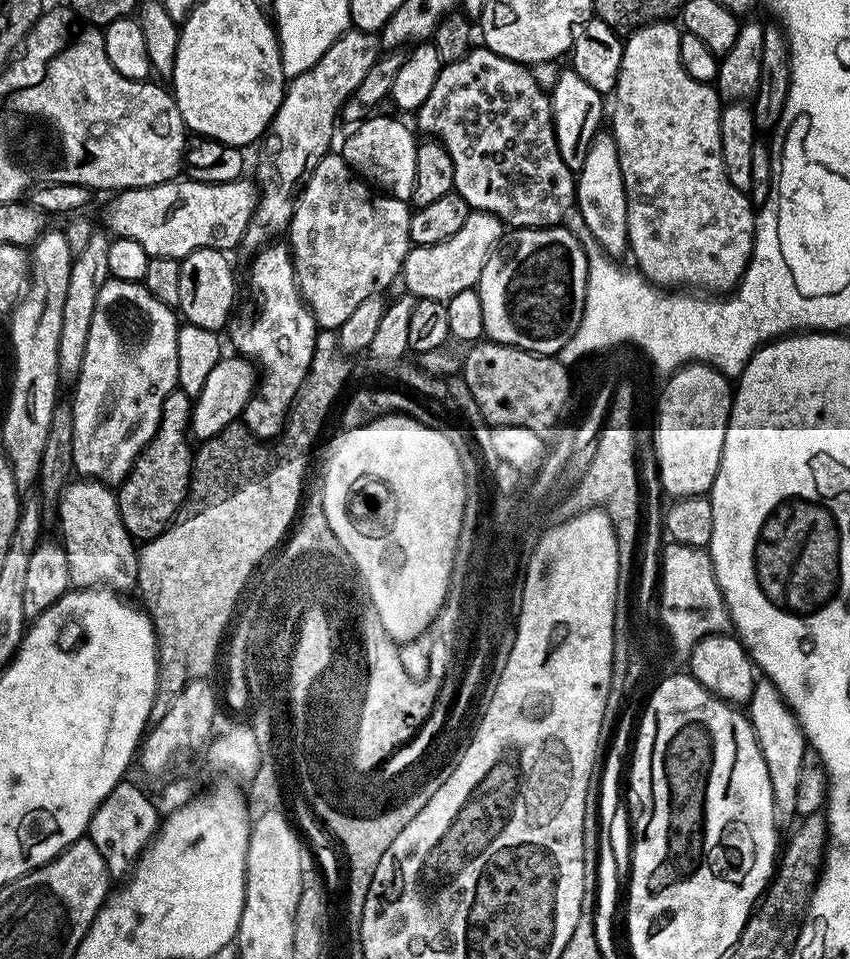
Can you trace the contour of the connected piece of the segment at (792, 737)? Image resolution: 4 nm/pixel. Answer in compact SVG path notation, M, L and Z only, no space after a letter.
M766 678L757 679L752 701L746 705L748 721L756 735L762 758L766 758L766 770L770 774L770 790L774 790L777 809L792 810L797 801L798 778L801 777L802 760L806 751L804 731L796 720L796 715L781 698L779 690Z

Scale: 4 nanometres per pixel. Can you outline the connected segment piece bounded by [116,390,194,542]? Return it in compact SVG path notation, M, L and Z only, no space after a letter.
M179 390L171 392L164 399L158 430L154 434L154 438L138 454L128 477L118 485L116 505L122 518L122 526L126 526L128 535L132 537L133 541L153 540L158 534L162 534L162 530L168 528L186 498L188 487L192 481L192 458L194 455L193 445L188 445L192 423L192 402L193 397Z

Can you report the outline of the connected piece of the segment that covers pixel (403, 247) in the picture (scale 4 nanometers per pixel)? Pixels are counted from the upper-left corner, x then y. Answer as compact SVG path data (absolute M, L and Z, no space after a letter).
M329 152L305 181L286 234L296 281L317 325L338 330L351 312L366 298L383 293L401 275L405 256L412 247L409 238L411 207L405 200L375 192L373 187L349 167L338 152Z

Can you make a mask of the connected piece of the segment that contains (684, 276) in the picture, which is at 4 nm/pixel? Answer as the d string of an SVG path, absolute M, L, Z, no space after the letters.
M656 20L652 24L644 24L635 32L627 33L624 40L622 66L618 74L618 82L614 99L610 104L610 131L618 148L618 162L622 166L622 182L626 186L626 202L628 203L628 247L630 256L636 259L635 267L641 276L657 286L688 286L697 284L700 288L709 288L712 294L728 294L739 284L752 258L752 243L756 237L756 217L754 205L747 195L739 192L726 178L726 170L722 162L722 138L720 137L720 110L722 101L720 93L712 84L703 84L690 74L686 74L686 66L682 66L682 58L678 55L678 42L681 29L675 23Z

